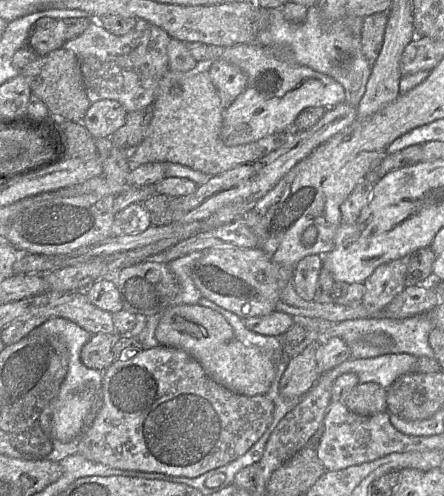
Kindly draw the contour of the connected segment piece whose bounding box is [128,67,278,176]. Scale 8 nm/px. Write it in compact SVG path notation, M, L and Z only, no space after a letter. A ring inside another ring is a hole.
M206 67L189 73L169 70L159 82L147 135L130 151L129 165L133 168L153 162L173 162L214 176L263 158L267 144L274 143L278 136L244 145L225 145L220 138L225 108Z

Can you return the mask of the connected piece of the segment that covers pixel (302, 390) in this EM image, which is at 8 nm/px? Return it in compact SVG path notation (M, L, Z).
M321 341L307 346L300 354L289 358L285 372L280 379L279 392L293 398L304 396L319 379L316 350Z

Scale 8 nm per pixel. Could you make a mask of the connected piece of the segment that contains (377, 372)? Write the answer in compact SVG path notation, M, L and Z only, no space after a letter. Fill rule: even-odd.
M387 353L371 358L350 358L325 372L334 381L345 373L354 373L359 382L375 382L386 390L401 375L417 371L417 357L406 353Z

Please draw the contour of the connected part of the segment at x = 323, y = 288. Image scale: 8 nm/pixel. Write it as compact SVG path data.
M323 267L319 274L314 301L322 304L347 305L362 301L364 292L364 283L339 281Z

